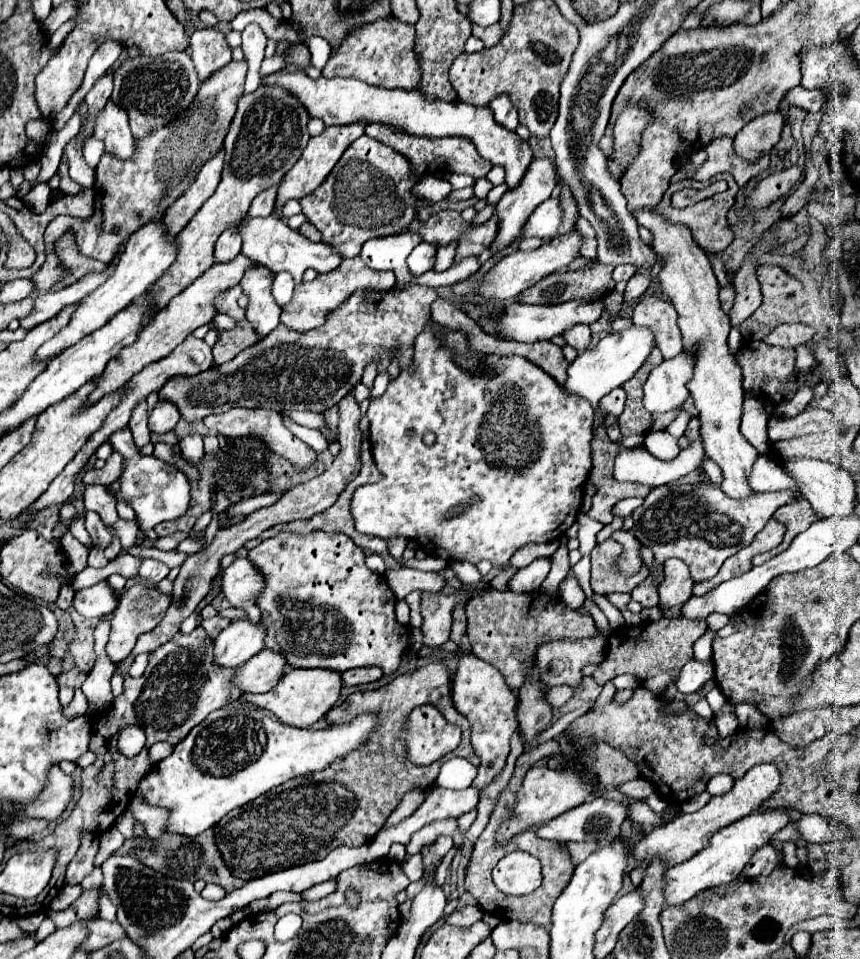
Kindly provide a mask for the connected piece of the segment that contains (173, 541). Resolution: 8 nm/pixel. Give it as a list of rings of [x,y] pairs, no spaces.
[[[176,532],[166,537],[160,537],[155,542],[151,542],[148,537],[145,537],[141,546],[148,548],[157,548],[162,551],[171,551],[176,549],[182,541],[188,538],[188,536],[188,533]]]

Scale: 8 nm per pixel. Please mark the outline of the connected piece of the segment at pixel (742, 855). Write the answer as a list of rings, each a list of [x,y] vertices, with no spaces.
[[[776,807],[776,809],[766,809],[764,813],[750,813],[748,817],[742,817],[740,821],[734,821],[734,823],[722,827],[718,833],[712,835],[710,845],[706,849],[702,849],[688,861],[674,865],[666,871],[666,887],[664,887],[666,905],[670,905],[670,907],[682,905],[688,899],[692,899],[696,893],[700,893],[702,889],[734,881],[742,873],[746,863],[750,861],[754,851],[760,849],[762,845],[766,845],[768,839],[774,833],[778,833],[780,829],[784,829],[788,823],[790,823],[788,809]]]

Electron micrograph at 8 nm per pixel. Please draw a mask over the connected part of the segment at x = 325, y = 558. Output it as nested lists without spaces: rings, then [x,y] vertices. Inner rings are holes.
[[[312,531],[306,535],[278,533],[248,553],[254,565],[266,573],[268,585],[258,597],[262,619],[268,627],[266,647],[286,655],[292,667],[304,669],[332,669],[344,673],[354,667],[380,667],[384,673],[394,673],[400,665],[400,655],[408,649],[408,627],[400,625],[394,617],[396,597],[387,589],[386,579],[372,573],[364,559],[364,551],[344,533]]]

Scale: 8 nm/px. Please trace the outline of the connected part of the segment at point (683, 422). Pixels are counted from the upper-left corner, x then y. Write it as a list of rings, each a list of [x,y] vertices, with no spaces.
[[[682,411],[672,423],[670,423],[670,427],[668,427],[668,431],[674,435],[674,437],[682,437],[684,435],[684,431],[686,431],[686,425],[688,425],[688,419],[690,419],[690,413],[686,413],[686,411]]]

